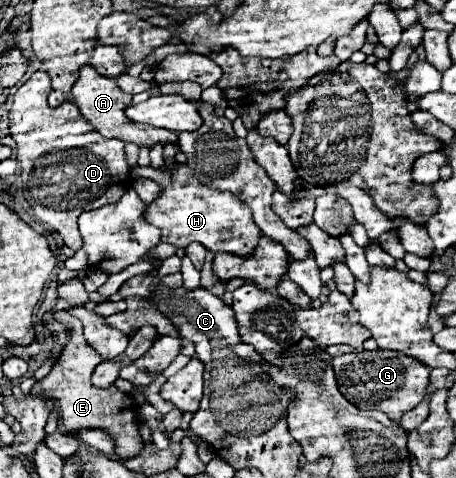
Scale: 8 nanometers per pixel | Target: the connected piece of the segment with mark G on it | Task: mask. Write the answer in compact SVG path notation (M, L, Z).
M362 350L354 354L340 354L332 358L332 368L336 374L338 390L350 404L360 410L380 410L396 422L424 398L430 374L428 366L422 366L414 358L390 350Z

